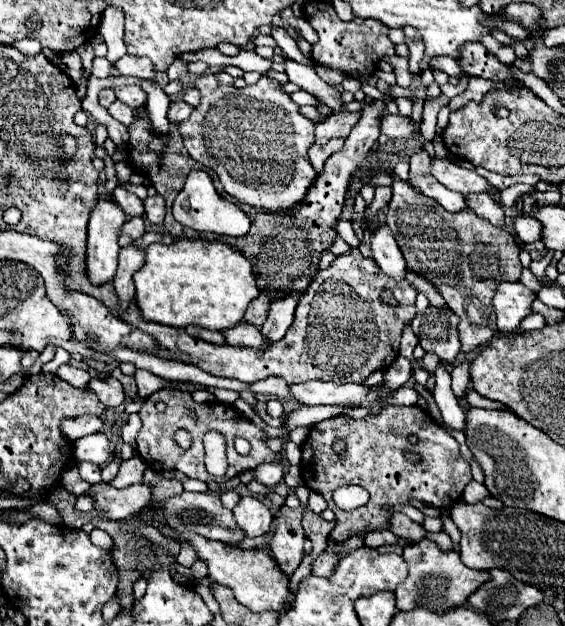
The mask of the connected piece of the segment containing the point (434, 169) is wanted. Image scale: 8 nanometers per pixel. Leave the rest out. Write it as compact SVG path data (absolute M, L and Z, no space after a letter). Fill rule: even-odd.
M435 136L433 148L435 148L435 158L431 160L429 174L435 176L445 188L461 192L463 196L475 194L475 192L477 194L479 192L487 192L487 194L495 196L499 192L485 178L481 178L477 172L471 172L471 170L467 170L463 166L457 166L451 160L447 160L447 148L443 146L441 136Z

